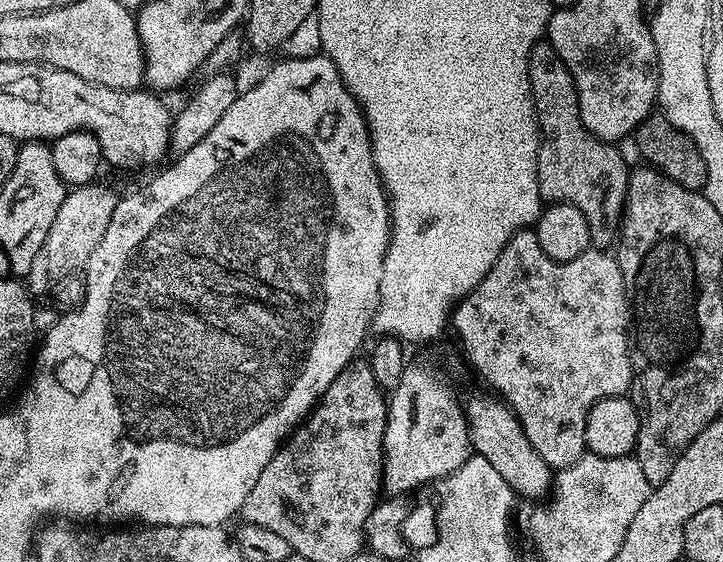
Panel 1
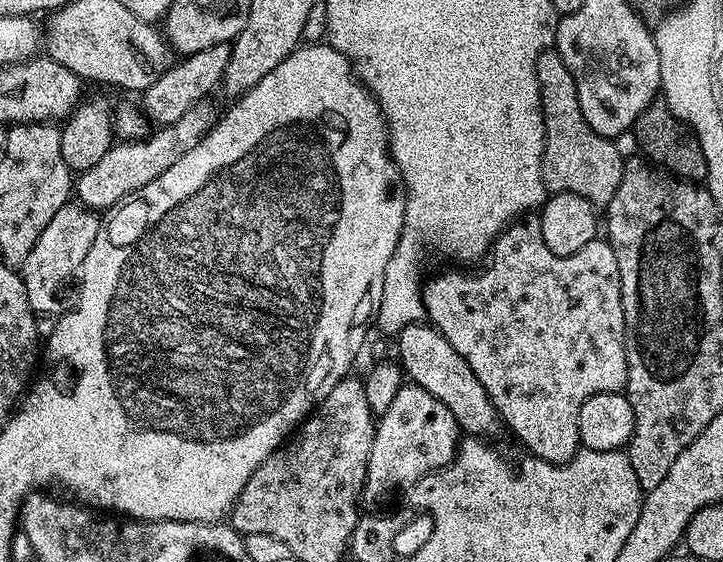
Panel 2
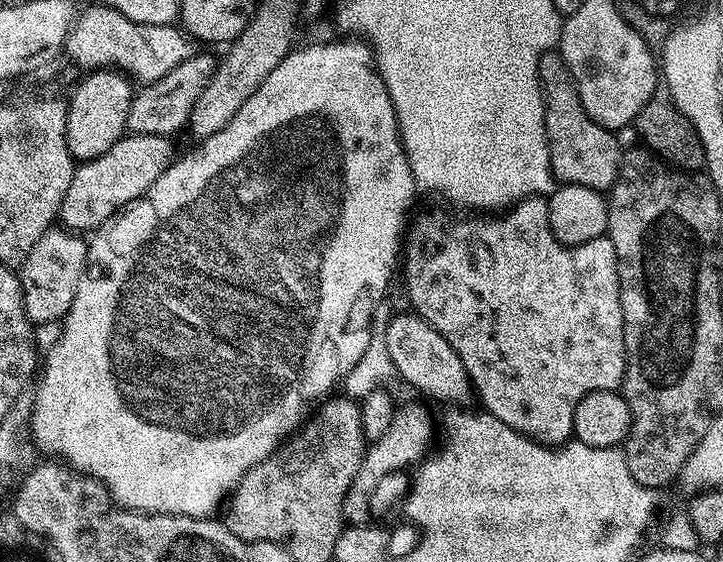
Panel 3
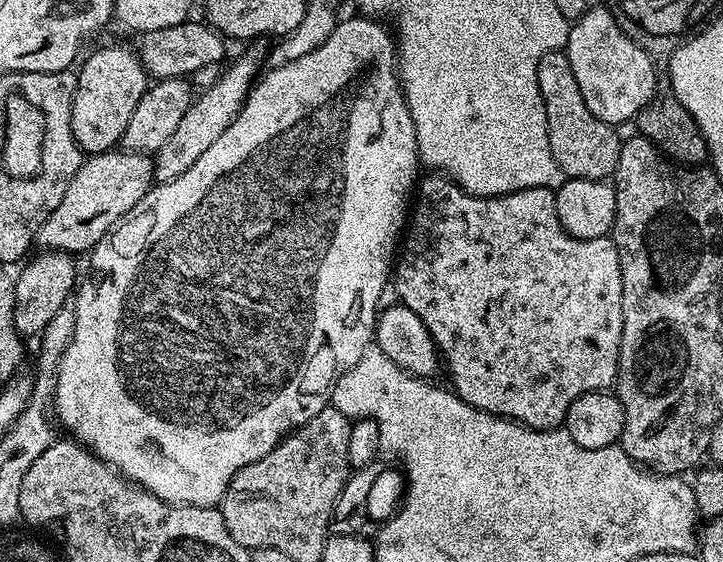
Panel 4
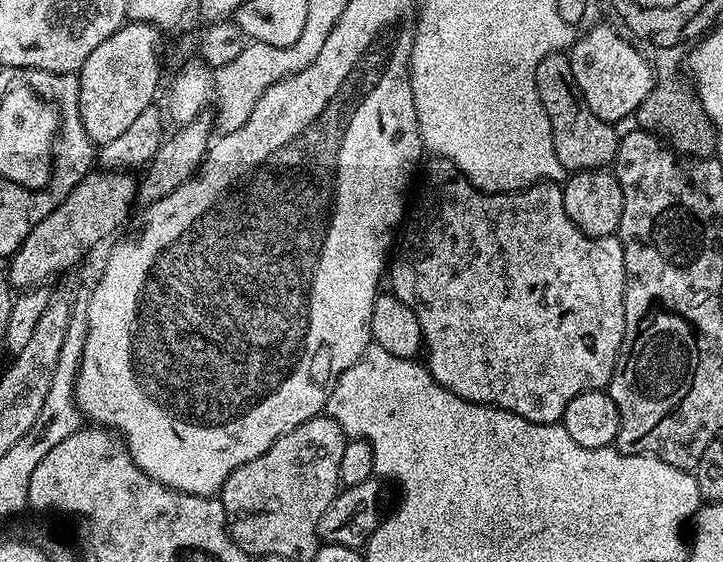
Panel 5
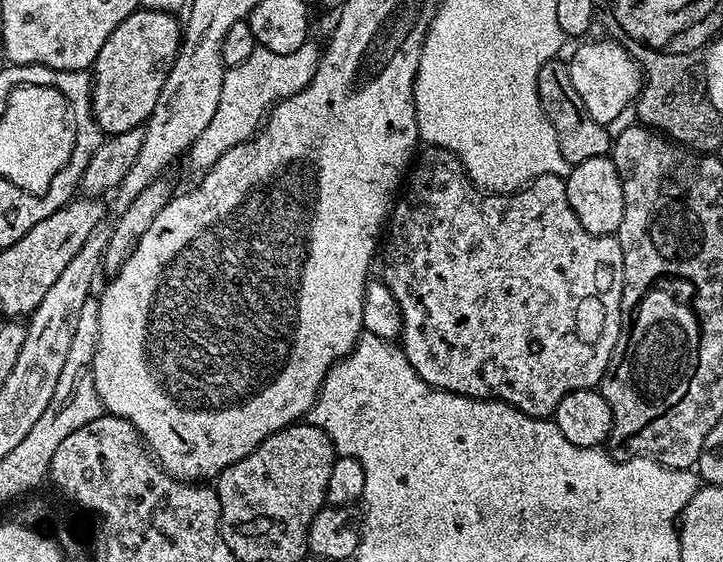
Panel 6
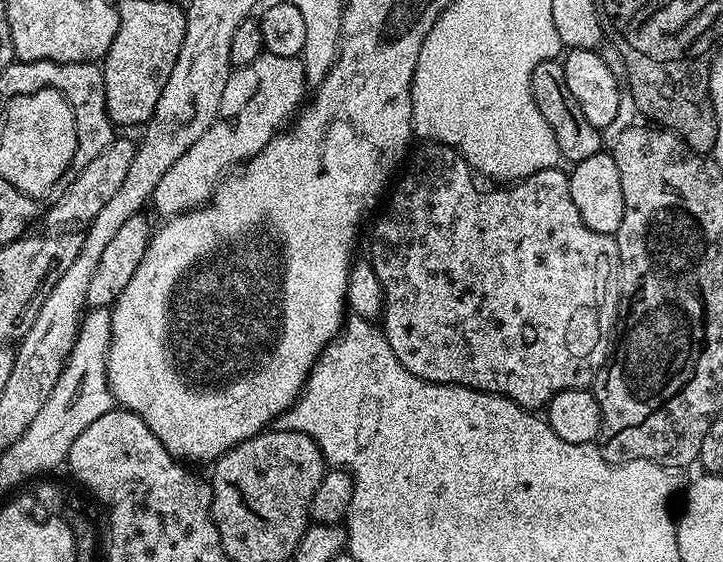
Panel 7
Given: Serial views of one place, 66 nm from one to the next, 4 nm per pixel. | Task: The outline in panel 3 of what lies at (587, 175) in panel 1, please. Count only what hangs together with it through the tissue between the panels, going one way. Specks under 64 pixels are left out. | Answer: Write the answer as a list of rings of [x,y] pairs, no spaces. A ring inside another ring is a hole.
[[[559,51],[543,52],[538,62],[540,90],[544,93],[544,133],[550,150],[552,174],[560,184],[590,186],[607,193],[620,173],[622,147],[615,131],[598,126],[586,114],[574,78]]]

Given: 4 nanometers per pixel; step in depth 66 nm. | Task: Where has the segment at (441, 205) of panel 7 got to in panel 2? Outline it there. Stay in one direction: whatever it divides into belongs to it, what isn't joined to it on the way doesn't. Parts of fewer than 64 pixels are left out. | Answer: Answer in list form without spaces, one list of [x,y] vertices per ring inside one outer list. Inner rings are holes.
[[[521,218],[508,225],[497,237],[490,249],[484,269],[464,288],[464,276],[458,272],[448,272],[445,276],[438,276],[423,287],[422,299],[427,317],[435,328],[466,358],[470,370],[482,382],[486,394],[491,398],[492,405],[500,413],[501,419],[516,431],[516,436],[536,455],[537,461],[545,464],[566,464],[581,451],[580,443],[580,415],[582,406],[594,394],[603,392],[619,392],[628,382],[628,349],[624,339],[624,307],[620,293],[620,275],[618,274],[618,258],[614,258],[614,250],[607,239],[597,238],[590,241],[578,254],[569,256],[555,256],[550,254],[546,242],[542,242],[540,221],[536,218]]]

